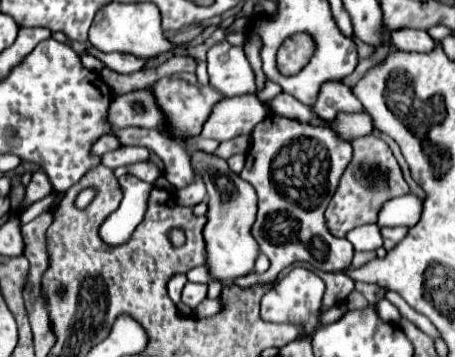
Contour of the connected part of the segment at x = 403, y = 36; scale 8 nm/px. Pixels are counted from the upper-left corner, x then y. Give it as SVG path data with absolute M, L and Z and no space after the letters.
M394 29L390 31L390 41L396 49L402 51L426 53L434 49L434 39L426 31L416 31L416 29Z

